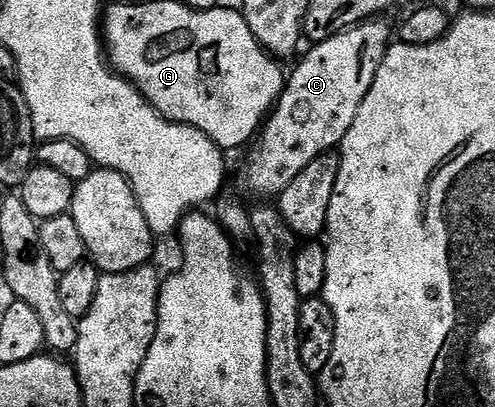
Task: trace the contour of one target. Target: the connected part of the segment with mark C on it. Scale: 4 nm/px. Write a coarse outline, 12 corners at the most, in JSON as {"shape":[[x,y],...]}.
{"shape":[[384,20],[315,43],[248,158],[279,196],[343,143],[393,38]]}

